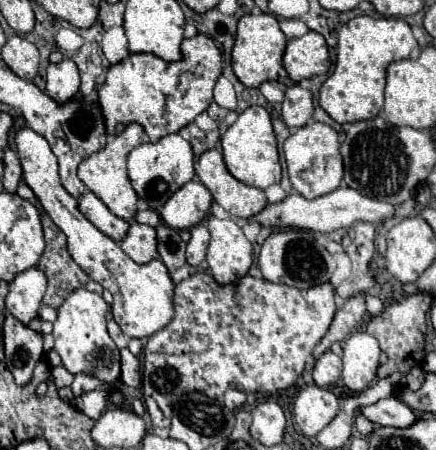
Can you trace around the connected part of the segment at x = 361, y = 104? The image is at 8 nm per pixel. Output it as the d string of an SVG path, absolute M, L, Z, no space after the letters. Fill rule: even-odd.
M356 16L346 22L337 35L336 68L322 84L318 102L338 124L370 120L378 116L384 106L384 72L388 64L418 58L420 46L408 22L402 18Z

